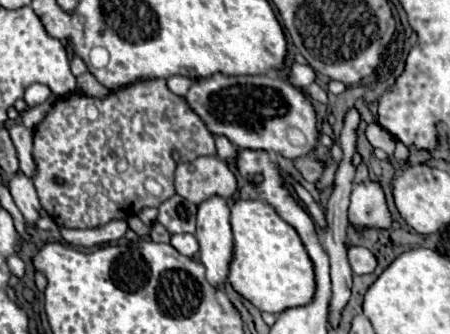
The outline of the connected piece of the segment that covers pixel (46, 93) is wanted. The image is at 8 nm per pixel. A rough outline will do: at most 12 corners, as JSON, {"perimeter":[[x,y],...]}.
{"perimeter":[[33,84],[25,92],[29,108],[43,104],[51,90],[41,84]]}

